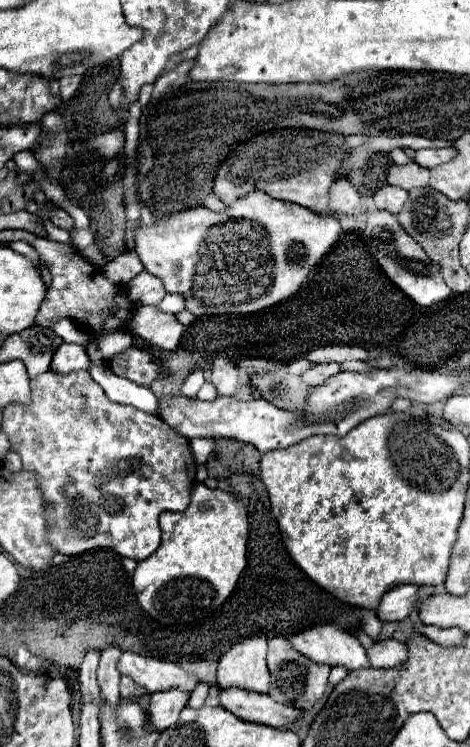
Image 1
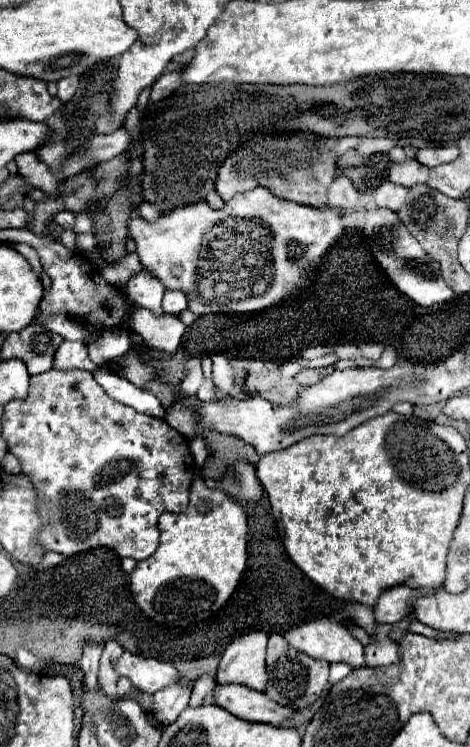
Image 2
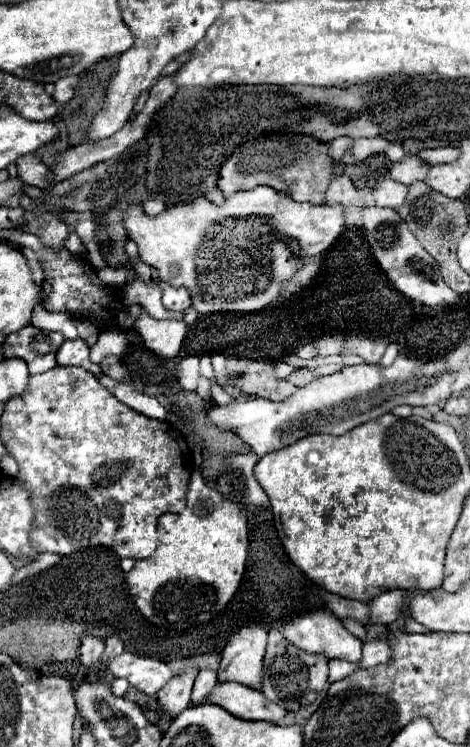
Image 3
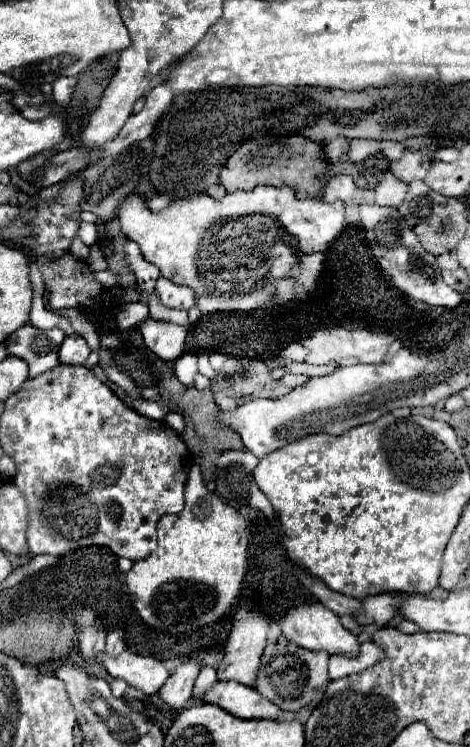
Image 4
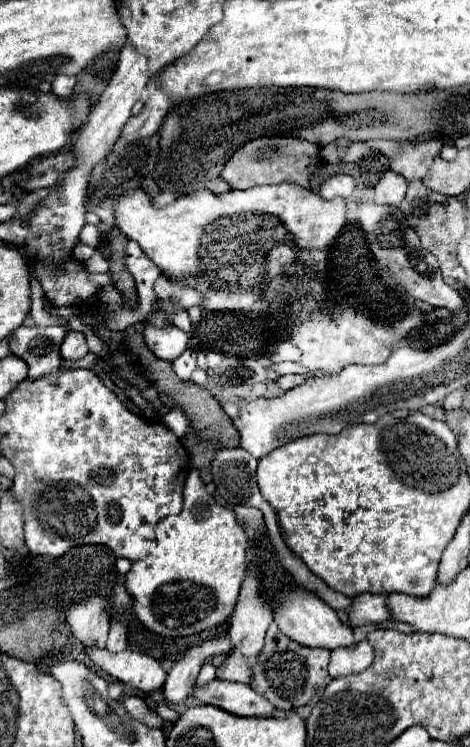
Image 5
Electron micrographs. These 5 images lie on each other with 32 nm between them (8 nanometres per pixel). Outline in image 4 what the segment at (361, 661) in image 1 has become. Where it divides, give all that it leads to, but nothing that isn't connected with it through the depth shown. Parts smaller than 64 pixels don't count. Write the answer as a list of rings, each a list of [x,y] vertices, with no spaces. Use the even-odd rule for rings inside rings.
[[[312,602],[312,604],[298,604],[296,608],[292,608],[292,612],[288,612],[288,616],[282,616],[280,618],[280,628],[282,628],[282,634],[294,642],[296,646],[304,648],[304,650],[324,650],[328,652],[330,656],[334,654],[344,654],[344,656],[358,656],[360,652],[360,642],[354,634],[350,634],[340,618],[328,610],[326,606],[318,604],[318,602]]]

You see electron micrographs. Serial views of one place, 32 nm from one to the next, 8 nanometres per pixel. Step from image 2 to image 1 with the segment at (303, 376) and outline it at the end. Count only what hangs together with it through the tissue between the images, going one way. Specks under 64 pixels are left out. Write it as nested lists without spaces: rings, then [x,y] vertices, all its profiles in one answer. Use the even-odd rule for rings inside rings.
[[[318,364],[316,368],[305,371],[301,377],[303,380],[306,380],[308,384],[318,386],[318,384],[324,384],[324,380],[332,378],[332,374],[336,376],[338,372],[342,372],[340,364]]]

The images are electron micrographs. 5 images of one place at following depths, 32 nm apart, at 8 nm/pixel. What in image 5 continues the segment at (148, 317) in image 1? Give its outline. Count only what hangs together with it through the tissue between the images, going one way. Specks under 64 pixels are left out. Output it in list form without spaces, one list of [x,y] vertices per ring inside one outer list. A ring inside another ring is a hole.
[[[144,322],[144,342],[146,346],[160,358],[174,362],[188,346],[188,336],[174,324],[154,326],[152,322]]]

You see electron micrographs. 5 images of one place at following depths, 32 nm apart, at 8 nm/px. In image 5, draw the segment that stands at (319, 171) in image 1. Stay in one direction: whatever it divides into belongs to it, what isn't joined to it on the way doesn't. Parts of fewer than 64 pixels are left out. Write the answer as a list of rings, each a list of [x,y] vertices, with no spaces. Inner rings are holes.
[[[258,138],[238,148],[226,162],[220,176],[230,186],[230,190],[248,190],[258,184],[282,184],[282,182],[314,190],[312,176],[318,172],[320,166],[322,166],[320,146],[314,142],[302,138]]]

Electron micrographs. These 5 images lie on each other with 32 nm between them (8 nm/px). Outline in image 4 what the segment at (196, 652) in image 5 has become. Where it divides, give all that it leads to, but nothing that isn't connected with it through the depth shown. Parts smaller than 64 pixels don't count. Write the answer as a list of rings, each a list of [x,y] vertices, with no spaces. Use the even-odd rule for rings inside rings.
[[[198,662],[182,664],[168,678],[168,682],[160,688],[158,694],[160,694],[162,702],[166,702],[172,712],[178,712],[178,710],[186,708],[188,700],[192,698],[192,686],[194,686],[194,680],[196,680],[198,672],[200,672],[200,664]]]

